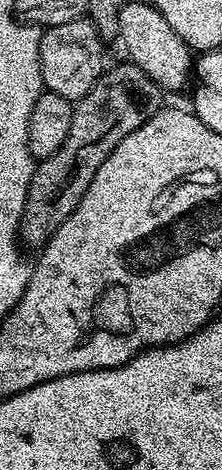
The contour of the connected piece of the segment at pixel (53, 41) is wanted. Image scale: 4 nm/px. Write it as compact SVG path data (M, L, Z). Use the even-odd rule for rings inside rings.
M90 17L69 20L69 24L48 26L40 33L39 51L41 52L41 76L44 87L50 93L65 96L72 104L85 97L89 88L103 75L103 46L105 40L99 30L91 23Z

